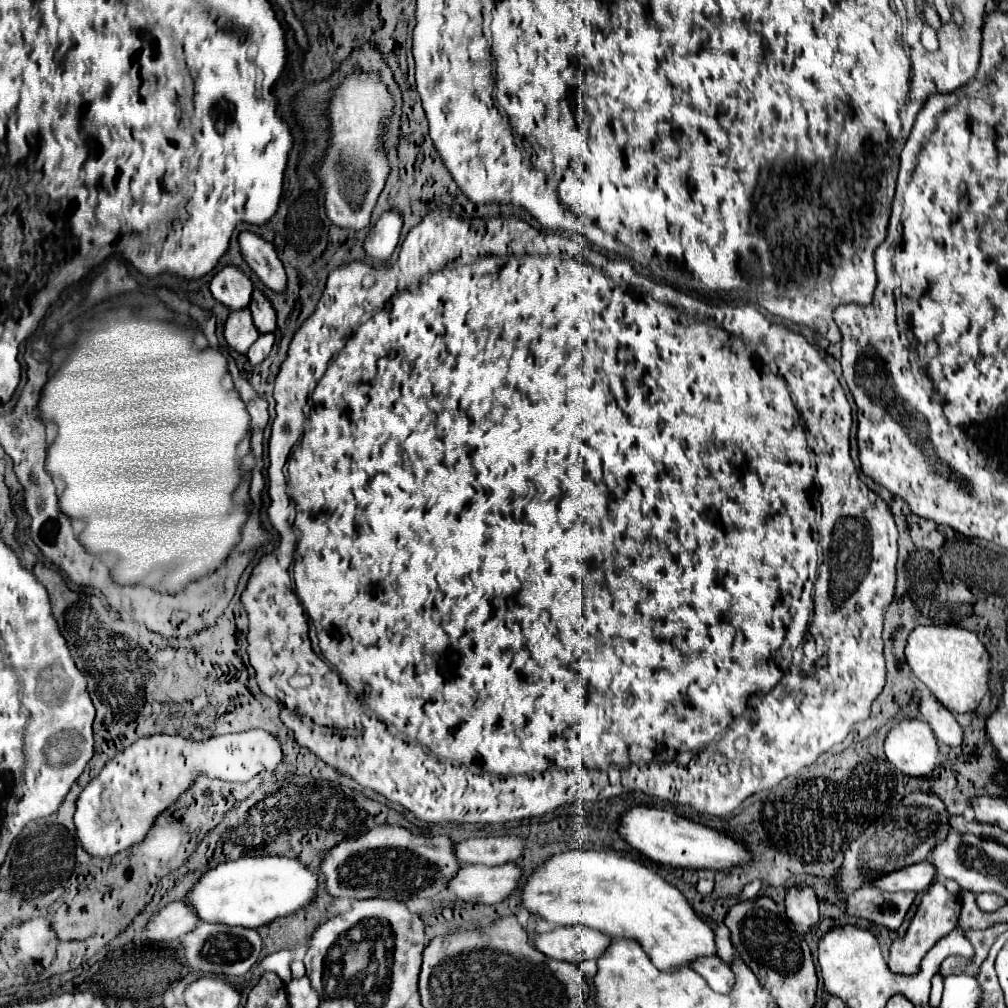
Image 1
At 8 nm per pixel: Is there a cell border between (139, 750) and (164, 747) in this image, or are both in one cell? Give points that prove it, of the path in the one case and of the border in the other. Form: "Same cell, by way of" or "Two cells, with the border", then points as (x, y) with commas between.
Same cell, by way of (142, 745)

